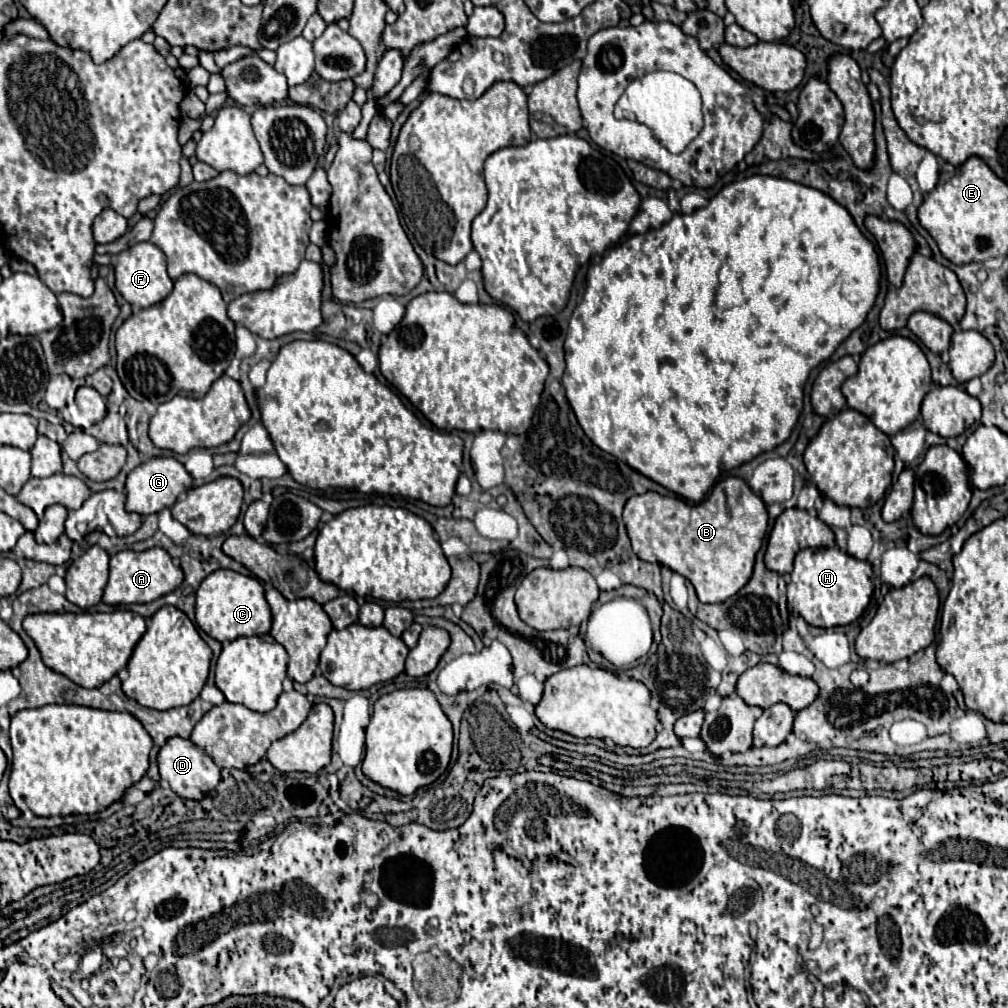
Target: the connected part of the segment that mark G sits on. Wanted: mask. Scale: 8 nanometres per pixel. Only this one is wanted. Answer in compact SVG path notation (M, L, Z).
M151 458L151 460L139 464L137 468L133 468L129 472L127 482L125 482L125 492L127 492L125 510L137 512L141 516L157 514L159 510L169 508L177 500L177 496L181 492L185 492L187 488L191 488L191 484L193 484L191 474L175 458Z

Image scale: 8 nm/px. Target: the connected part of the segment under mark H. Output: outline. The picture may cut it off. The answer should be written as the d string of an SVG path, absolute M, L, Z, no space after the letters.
M805 548L795 556L795 568L787 584L787 600L807 624L833 628L857 620L867 608L873 588L875 576L867 560L857 560L839 548Z

